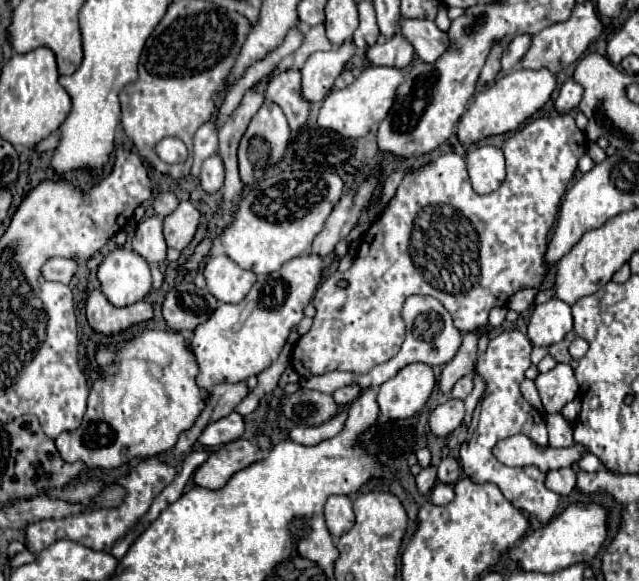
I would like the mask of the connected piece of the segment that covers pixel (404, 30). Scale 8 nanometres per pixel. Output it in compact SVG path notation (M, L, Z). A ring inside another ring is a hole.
M399 18L399 34L413 46L415 54L425 62L435 62L447 50L447 34L427 18Z

